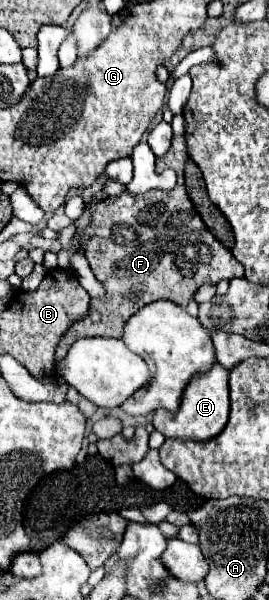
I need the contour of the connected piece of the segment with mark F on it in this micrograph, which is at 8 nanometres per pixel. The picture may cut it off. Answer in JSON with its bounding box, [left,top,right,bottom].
[57,136,243,360]

